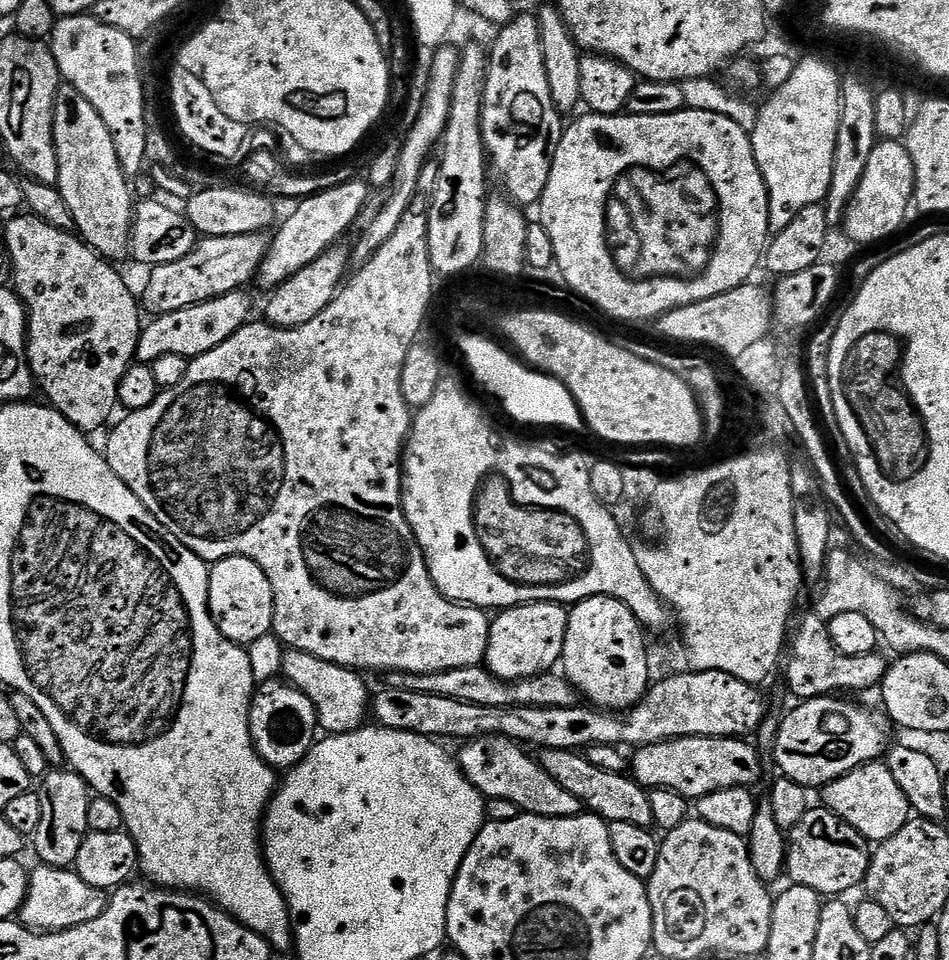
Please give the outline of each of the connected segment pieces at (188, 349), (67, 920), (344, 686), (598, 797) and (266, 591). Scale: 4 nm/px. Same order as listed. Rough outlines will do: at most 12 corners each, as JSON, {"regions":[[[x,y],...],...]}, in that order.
{"regions":[[[244,290],[149,319],[136,360],[195,358],[247,324]],[[31,869],[18,919],[34,932],[94,922],[109,893],[74,870]],[[297,648],[283,679],[310,698],[325,733],[353,732],[370,716],[359,671]],[[541,748],[546,774],[608,824],[653,827],[649,793],[570,748]],[[245,556],[215,561],[208,612],[249,646],[271,633],[274,590]]]}

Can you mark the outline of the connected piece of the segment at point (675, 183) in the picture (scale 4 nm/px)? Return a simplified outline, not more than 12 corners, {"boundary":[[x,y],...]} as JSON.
{"boundary":[[699,170],[640,174],[650,214],[642,280],[691,278],[716,247],[718,205]]}

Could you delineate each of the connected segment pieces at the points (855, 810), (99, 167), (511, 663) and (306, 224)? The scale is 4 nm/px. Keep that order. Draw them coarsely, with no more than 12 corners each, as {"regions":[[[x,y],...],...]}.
{"regions":[[[887,763],[850,770],[822,789],[823,807],[869,842],[910,819]],[[54,106],[58,187],[105,260],[132,246],[134,193],[98,110]],[[505,608],[483,663],[521,680],[561,663],[569,609]],[[363,179],[305,196],[275,229],[258,284],[275,290],[343,241]]]}

